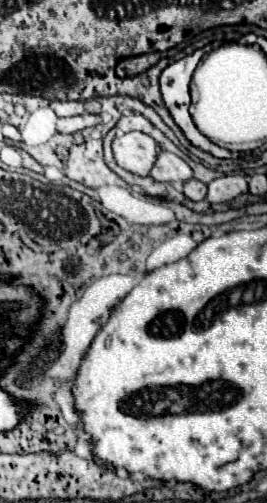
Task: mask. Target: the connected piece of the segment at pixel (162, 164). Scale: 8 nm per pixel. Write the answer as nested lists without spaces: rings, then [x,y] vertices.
[[[162,150],[152,172],[150,172],[150,176],[156,182],[170,182],[170,184],[180,186],[180,184],[186,184],[190,178],[194,178],[194,172],[182,158],[178,158],[172,152]]]

